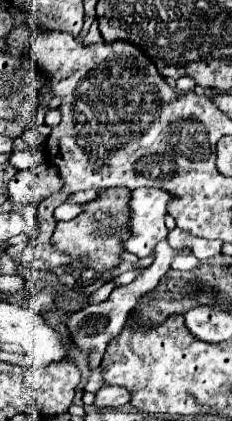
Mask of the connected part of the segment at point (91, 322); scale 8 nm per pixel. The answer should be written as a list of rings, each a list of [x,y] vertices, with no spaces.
[[[159,241],[157,249],[155,249],[155,261],[153,261],[153,265],[151,265],[149,269],[145,269],[143,273],[139,273],[133,283],[113,289],[113,293],[111,293],[111,297],[109,297],[107,301],[97,303],[97,305],[89,305],[87,309],[83,309],[83,311],[79,311],[79,313],[73,313],[73,315],[69,317],[67,327],[69,327],[69,331],[71,331],[71,339],[73,339],[73,343],[75,343],[81,351],[87,351],[87,353],[89,353],[89,367],[91,367],[91,369],[97,369],[97,367],[99,367],[101,357],[103,357],[103,353],[105,353],[109,341],[115,339],[115,335],[119,335],[119,331],[121,331],[123,325],[127,323],[129,311],[137,305],[137,301],[139,301],[145,293],[149,293],[151,289],[155,289],[155,285],[157,285],[157,283],[161,281],[161,277],[167,273],[169,263],[171,263],[171,259],[173,259],[177,253],[191,253],[191,251],[189,251],[189,249],[177,251],[177,249],[171,249],[165,241]]]

